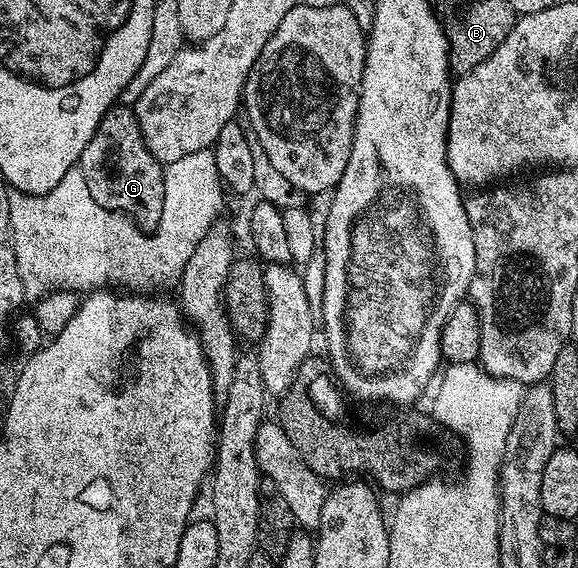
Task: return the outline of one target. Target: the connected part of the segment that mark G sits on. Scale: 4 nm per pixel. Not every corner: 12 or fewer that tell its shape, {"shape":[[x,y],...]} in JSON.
{"shape":[[116,103],[79,156],[89,195],[153,231],[164,166]]}

